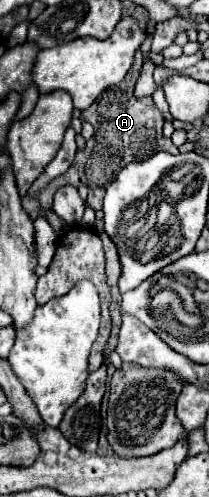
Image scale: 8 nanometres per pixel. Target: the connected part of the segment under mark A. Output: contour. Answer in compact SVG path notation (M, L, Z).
M142 52L134 54L132 64L134 66L128 70L128 74L122 82L104 90L100 94L100 98L96 98L96 102L82 112L82 118L94 126L94 136L86 142L86 148L82 152L76 152L74 164L64 174L54 178L50 184L46 184L38 192L36 200L32 200L30 196L22 198L22 206L32 218L36 218L36 208L50 208L56 190L66 186L66 184L70 184L70 186L84 184L88 188L86 204L98 212L102 208L102 196L104 196L108 182L112 182L112 178L116 178L116 174L126 164L140 162L144 158L150 158L156 152L178 154L178 148L172 144L172 140L164 138L164 134L162 134L164 118L158 112L158 108L154 106L152 98L136 98L134 96L134 84L138 80L140 70L142 70Z

